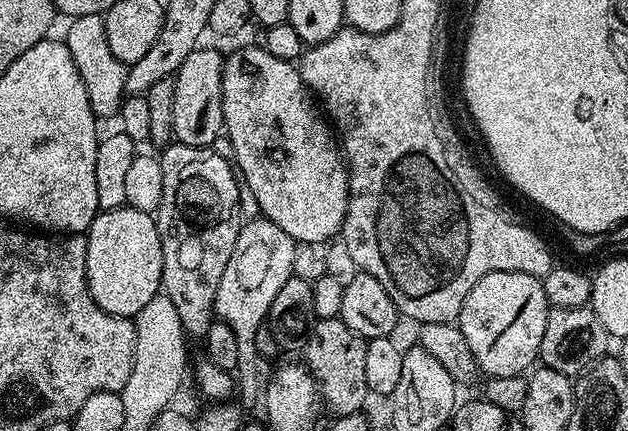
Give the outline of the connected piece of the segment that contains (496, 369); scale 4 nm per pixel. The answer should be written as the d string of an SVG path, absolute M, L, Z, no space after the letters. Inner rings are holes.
M496 271L484 275L484 279L468 291L468 299L464 299L456 324L468 347L472 347L479 370L486 377L525 374L538 361L547 312L544 287L539 278L512 271Z

